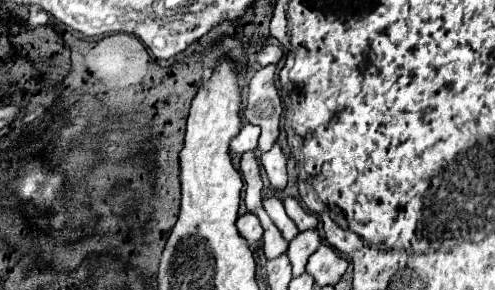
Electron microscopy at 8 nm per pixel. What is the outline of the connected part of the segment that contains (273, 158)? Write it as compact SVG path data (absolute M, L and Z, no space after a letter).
M276 142L270 148L270 152L264 152L260 156L260 162L262 162L262 166L264 166L264 170L266 170L268 178L270 178L272 188L282 190L286 186L286 182L288 182L288 174L286 174L286 156L284 156L280 144Z

